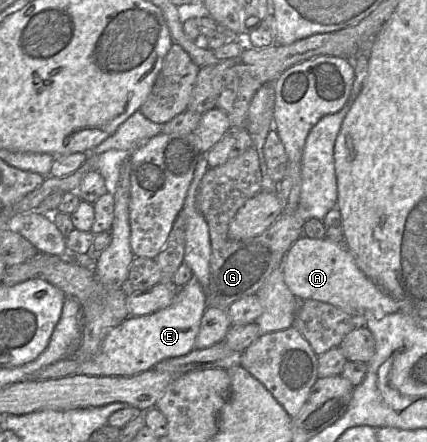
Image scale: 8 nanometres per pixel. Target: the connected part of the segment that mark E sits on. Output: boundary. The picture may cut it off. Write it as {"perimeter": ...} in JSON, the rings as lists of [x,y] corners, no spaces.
{"perimeter":[[[193,276],[180,287],[174,303],[164,309],[144,316],[129,316],[106,335],[100,351],[91,359],[68,358],[44,366],[26,381],[44,381],[74,375],[134,376],[152,369],[158,362],[181,357],[195,349],[202,316],[207,308],[206,295]]]}

